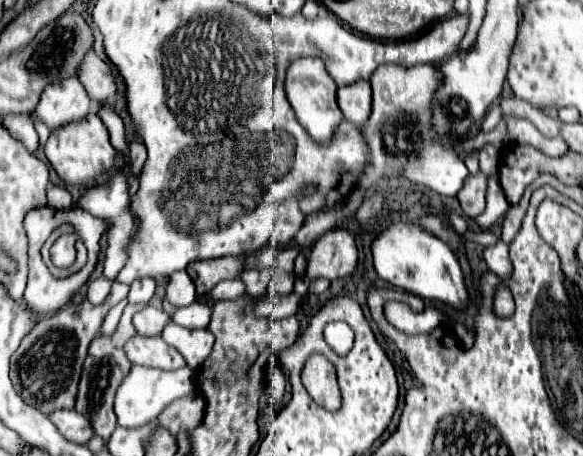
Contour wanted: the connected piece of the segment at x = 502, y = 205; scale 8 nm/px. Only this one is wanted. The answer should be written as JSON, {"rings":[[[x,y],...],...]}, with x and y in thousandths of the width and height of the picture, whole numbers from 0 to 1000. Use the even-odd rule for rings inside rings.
{"rings":[[[840,386],[837,395],[837,417],[834,434],[834,456],[825,476],[818,476],[815,485],[835,502],[839,493],[846,493],[866,463],[870,463],[870,441],[866,441],[866,428],[859,419],[859,408],[856,404],[854,390],[851,386]]]}

